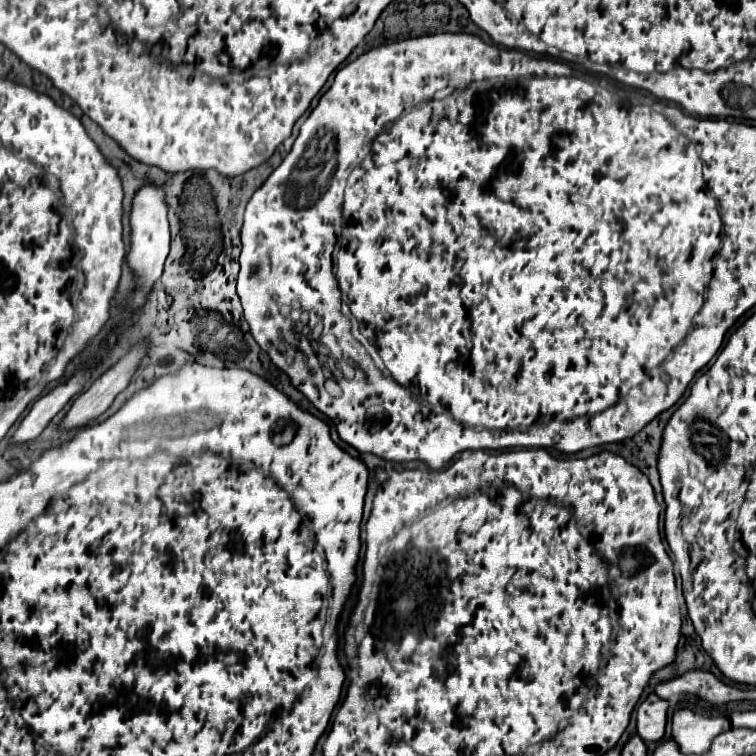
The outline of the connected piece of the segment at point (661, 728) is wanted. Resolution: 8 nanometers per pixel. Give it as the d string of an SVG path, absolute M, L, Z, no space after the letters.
M651 693L637 709L637 733L643 741L659 741L665 735L669 703Z

